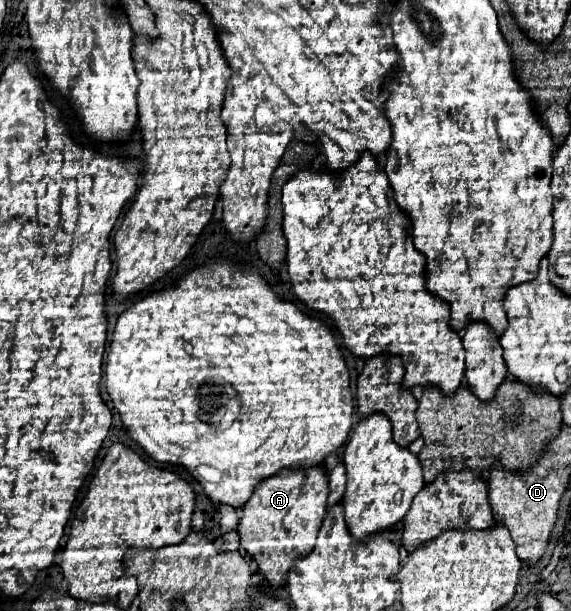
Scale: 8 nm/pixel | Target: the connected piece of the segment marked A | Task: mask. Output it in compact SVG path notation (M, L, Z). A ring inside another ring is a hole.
M322 468L282 470L280 474L260 482L254 490L252 498L240 512L240 552L248 554L258 564L258 572L270 588L282 586L292 570L292 562L314 550L316 534L322 526L326 508L328 476Z

